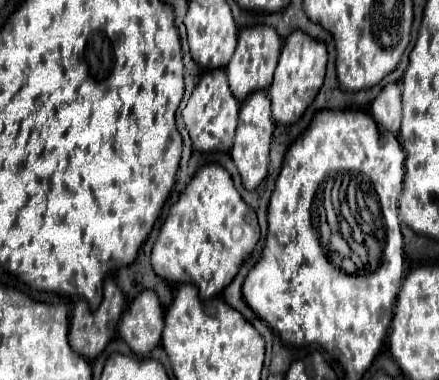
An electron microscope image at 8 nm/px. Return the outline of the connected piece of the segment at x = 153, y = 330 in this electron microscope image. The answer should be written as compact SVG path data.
M142 291L124 311L118 333L134 353L150 353L160 345L164 315L154 291Z

